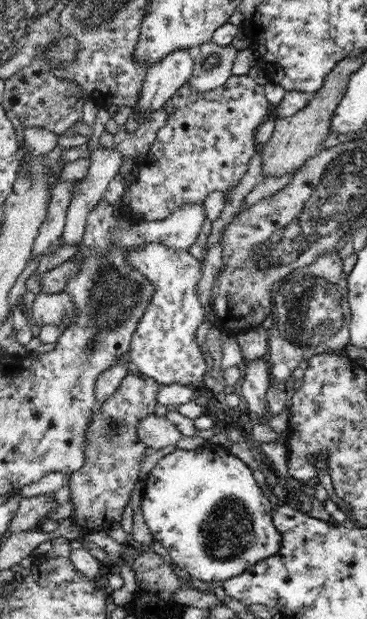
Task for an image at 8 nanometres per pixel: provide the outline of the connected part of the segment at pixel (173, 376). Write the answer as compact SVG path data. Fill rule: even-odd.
M145 242L139 244L137 248L127 248L123 254L123 261L129 269L135 269L143 273L155 287L155 292L137 324L133 330L131 342L129 344L128 356L133 365L148 378L155 380L160 386L181 384L193 388L201 387L211 380L207 373L207 356L205 353L205 342L198 343L196 332L198 328L207 321L205 307L201 305L201 300L197 294L197 287L203 278L203 263L195 256L191 255L189 248L187 250L173 250L162 242Z

